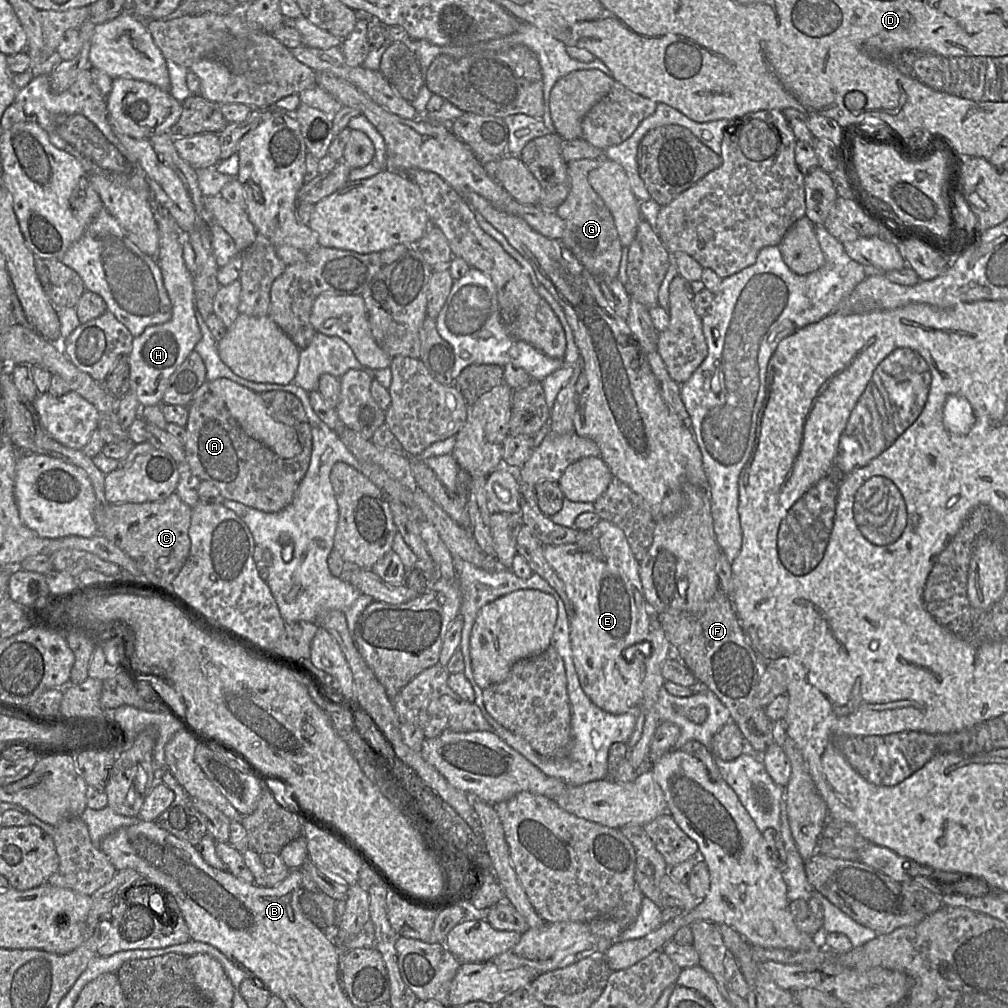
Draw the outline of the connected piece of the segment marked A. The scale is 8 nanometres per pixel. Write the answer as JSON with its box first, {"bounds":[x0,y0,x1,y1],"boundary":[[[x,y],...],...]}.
{"bounds":[182,390,312,513],"boundary":[[[282,390],[259,395],[274,420],[295,429],[301,445],[301,452],[295,457],[281,458],[269,447],[248,436],[230,414],[224,400],[209,391],[188,406],[186,437],[182,445],[186,467],[201,481],[206,480],[216,486],[223,498],[263,512],[275,513],[291,504],[308,470],[312,433],[303,404],[297,396]]]}

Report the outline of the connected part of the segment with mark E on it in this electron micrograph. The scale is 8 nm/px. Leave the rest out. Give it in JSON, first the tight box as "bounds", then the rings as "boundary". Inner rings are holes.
{"bounds":[543,520,651,714],"boundary":[[[600,520],[576,543],[546,545],[543,546],[543,554],[564,583],[568,600],[564,605],[569,619],[573,661],[582,689],[595,705],[611,714],[624,714],[638,707],[643,700],[642,682],[646,658],[650,653],[646,639],[651,630],[651,620],[639,576],[640,561],[633,556],[624,532],[611,522]],[[641,647],[646,650],[646,655],[641,654]]]}

